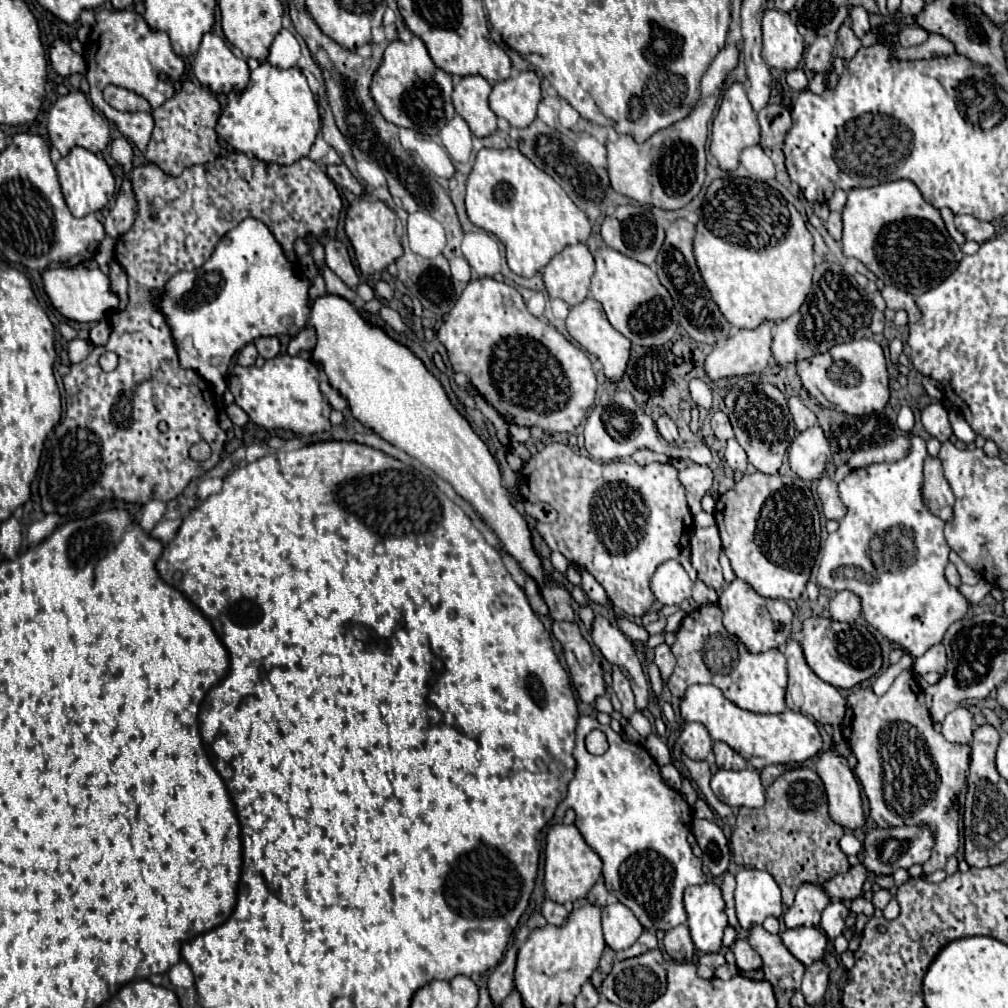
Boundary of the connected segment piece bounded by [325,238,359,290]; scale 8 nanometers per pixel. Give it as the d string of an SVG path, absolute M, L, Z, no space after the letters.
M337 238L325 240L325 262L349 288L355 290L359 286L359 278L355 274L353 264L351 264L349 252Z

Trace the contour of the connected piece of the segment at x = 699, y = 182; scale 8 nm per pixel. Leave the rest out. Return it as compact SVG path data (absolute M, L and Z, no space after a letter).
M727 46L715 56L715 60L711 62L709 70L701 80L699 86L701 96L693 106L693 110L689 112L689 116L671 124L669 128L655 132L643 144L637 144L635 138L629 134L621 134L617 142L605 144L607 174L615 192L629 196L641 204L649 204L665 210L683 208L697 196L705 180L705 164L707 164L705 142L707 142L709 122L713 118L717 100L721 96L725 74L737 66L737 56L739 56L737 46Z

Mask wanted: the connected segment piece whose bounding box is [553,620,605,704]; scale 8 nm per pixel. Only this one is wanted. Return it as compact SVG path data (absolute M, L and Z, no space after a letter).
M553 620L553 636L563 646L571 680L579 698L587 704L593 704L597 696L605 694L605 680L603 670L593 656L591 644L581 636L577 622Z

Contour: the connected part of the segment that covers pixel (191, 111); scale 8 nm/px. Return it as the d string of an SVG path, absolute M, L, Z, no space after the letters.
M185 80L181 90L175 92L171 100L163 106L151 110L155 128L151 134L151 142L145 150L147 162L159 166L167 176L179 176L185 168L193 164L213 162L219 156L219 136L215 132L215 124L219 120L221 108L213 94L203 90L199 84Z

